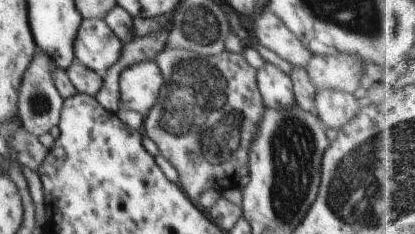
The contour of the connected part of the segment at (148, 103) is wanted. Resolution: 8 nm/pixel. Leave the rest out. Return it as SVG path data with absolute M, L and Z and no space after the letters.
M154 61L125 68L119 80L120 108L139 112L143 118L157 103L165 78Z

